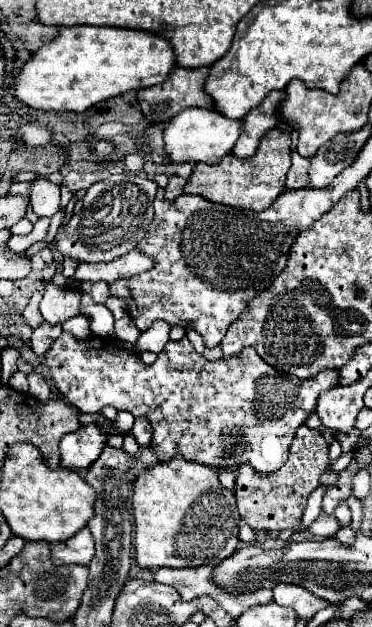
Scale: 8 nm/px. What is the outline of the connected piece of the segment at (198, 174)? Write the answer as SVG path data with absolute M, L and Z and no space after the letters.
M271 129L269 133L263 135L255 155L249 159L225 155L217 165L197 163L185 185L185 193L199 195L211 203L221 203L237 209L263 211L285 191L285 175L289 167L291 167L291 137L289 133Z

